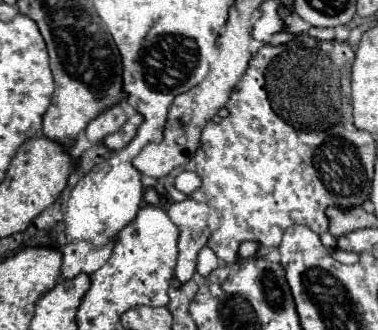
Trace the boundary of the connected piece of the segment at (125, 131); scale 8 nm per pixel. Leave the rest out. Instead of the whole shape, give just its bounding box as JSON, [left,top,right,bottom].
[102,113,142,152]

